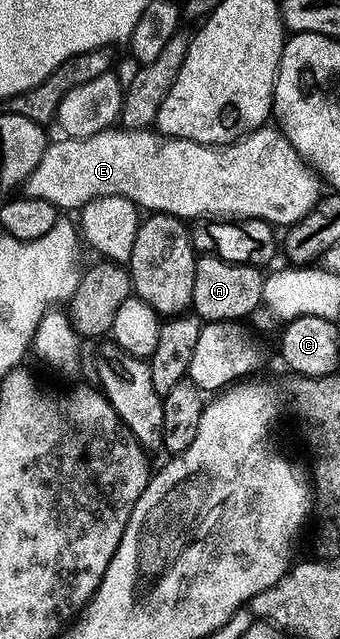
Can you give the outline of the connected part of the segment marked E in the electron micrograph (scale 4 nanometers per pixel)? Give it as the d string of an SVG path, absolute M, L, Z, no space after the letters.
M123 126L108 127L103 132L84 139L59 139L53 139L49 143L38 166L34 166L22 185L23 195L44 199L57 210L79 210L99 196L118 195L132 200L138 209L152 214L164 212L168 216L181 218L216 216L212 218L239 218L244 222L256 219L256 222L263 222L265 225L291 226L322 199L321 177L305 164L276 126L258 128L230 144L219 146L165 138L152 130L133 130Z

